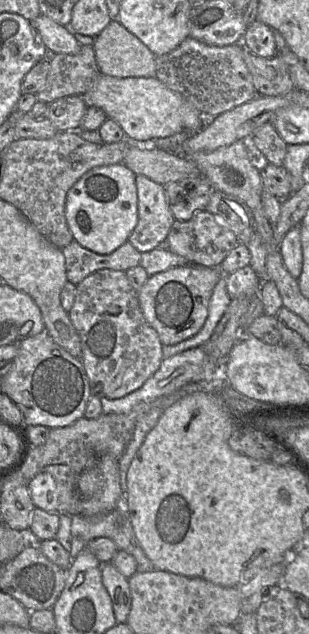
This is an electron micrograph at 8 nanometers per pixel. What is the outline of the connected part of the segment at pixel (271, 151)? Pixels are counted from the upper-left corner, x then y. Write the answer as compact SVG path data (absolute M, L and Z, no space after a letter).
M272 122L258 127L247 141L250 146L261 151L269 163L283 166L288 144L279 135Z

